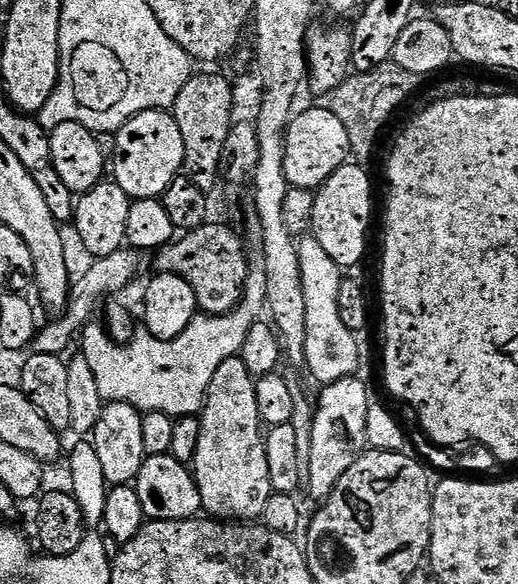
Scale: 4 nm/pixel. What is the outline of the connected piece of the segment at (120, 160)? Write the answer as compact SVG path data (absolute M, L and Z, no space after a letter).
M150 109L144 113L138 113L133 119L129 119L114 134L115 161L113 157L113 180L121 186L133 199L159 199L174 183L175 179L184 172L187 160L185 139L181 135L181 127L176 123L170 112L161 109Z

